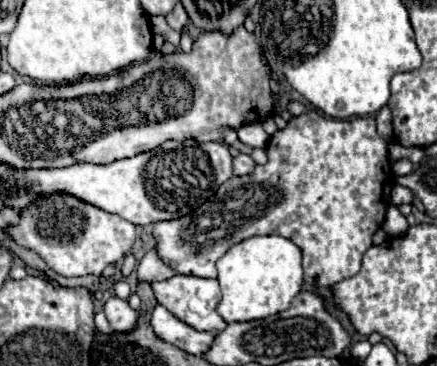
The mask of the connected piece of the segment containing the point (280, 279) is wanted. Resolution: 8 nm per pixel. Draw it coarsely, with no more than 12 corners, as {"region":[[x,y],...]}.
{"region":[[252,236],[218,262],[218,314],[248,322],[302,290],[302,250]]}

